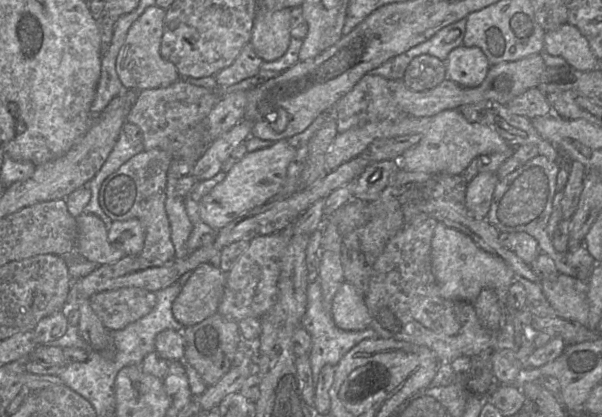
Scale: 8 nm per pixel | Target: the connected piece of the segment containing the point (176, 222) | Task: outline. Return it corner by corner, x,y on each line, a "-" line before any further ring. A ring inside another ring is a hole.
166,195
165,211
170,223
171,241
175,249
175,259
181,259
190,253
185,247
191,233
192,224
187,216
181,197

